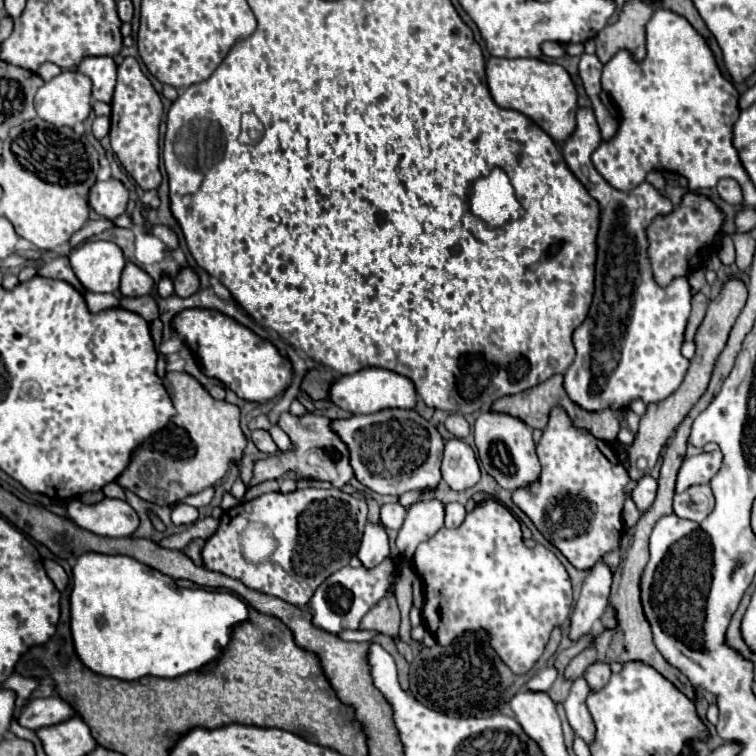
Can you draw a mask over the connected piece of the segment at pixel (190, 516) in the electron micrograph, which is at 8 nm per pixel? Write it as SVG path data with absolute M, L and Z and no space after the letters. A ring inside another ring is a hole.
M178 504L172 512L172 522L176 526L188 526L188 524L194 524L198 520L198 510L194 506L188 506L188 504Z

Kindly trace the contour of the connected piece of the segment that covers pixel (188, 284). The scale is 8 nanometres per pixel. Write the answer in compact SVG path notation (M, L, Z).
M184 268L184 270L176 276L176 280L174 280L174 292L176 292L178 296L188 298L190 294L194 294L194 292L198 292L198 290L200 290L200 282L198 282L196 272L194 272L192 268Z

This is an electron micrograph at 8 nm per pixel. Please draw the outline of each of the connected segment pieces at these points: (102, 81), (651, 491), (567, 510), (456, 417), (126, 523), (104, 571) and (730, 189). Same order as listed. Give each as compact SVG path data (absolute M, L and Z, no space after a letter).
M90 56L80 62L78 70L92 80L92 96L110 104L116 86L116 62L110 56Z
M646 474L646 476L642 476L642 480L638 480L636 488L632 490L632 500L644 512L650 508L654 498L656 498L656 480L650 474Z
M560 406L552 408L548 426L536 444L536 454L542 468L540 478L526 488L516 488L512 492L512 502L572 566L578 570L590 570L620 542L624 530L622 506L630 476L620 464L614 446L596 440L592 434L574 426Z
M450 414L450 416L446 418L444 426L446 426L446 430L448 430L452 436L456 436L456 438L466 438L468 432L470 432L470 426L468 426L468 422L466 422L466 418L464 418L462 414Z
M106 498L94 506L82 504L80 500L70 500L66 508L70 518L80 528L90 530L98 536L128 538L140 526L140 518L136 510L124 500Z
M86 552L78 558L76 566L72 568L72 594L70 594L70 610L72 610L72 618L70 618L70 628L72 628L72 638L74 638L74 646L76 652L80 656L80 660L96 674L102 676L112 676L112 678L120 678L120 680L138 680L142 676L158 676L158 678L178 678L182 674L200 670L202 666L218 660L222 656L222 652L226 650L232 632L238 624L244 624L248 620L248 606L244 600L240 600L238 596L234 596L232 592L208 592L202 588L178 588L174 584L174 580L130 556L108 556L108 554L96 554L96 552Z
M722 178L716 186L718 194L722 200L726 200L728 204L734 204L734 206L740 206L742 204L742 190L740 190L740 184L732 178Z

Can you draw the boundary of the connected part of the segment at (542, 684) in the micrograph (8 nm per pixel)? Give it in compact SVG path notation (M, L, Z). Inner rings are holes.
M546 666L546 668L542 668L542 670L528 682L528 688L530 688L530 690L544 690L544 692L548 692L550 686L554 684L556 676L558 676L558 670L556 670L554 666Z

